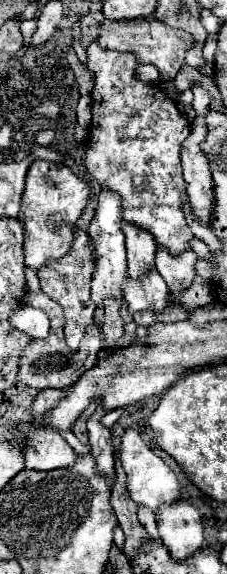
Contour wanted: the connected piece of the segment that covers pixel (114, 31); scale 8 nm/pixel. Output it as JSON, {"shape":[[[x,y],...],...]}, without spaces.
{"shape":[[[153,16],[149,18],[135,18],[135,20],[101,20],[99,26],[99,44],[107,50],[121,50],[121,52],[135,52],[139,62],[145,64],[153,64],[159,68],[161,72],[161,82],[167,88],[165,80],[173,78],[185,60],[185,54],[191,50],[191,46],[195,44],[195,40],[191,38],[191,34],[183,32],[183,30],[175,30],[169,28],[161,22],[157,22]]]}

